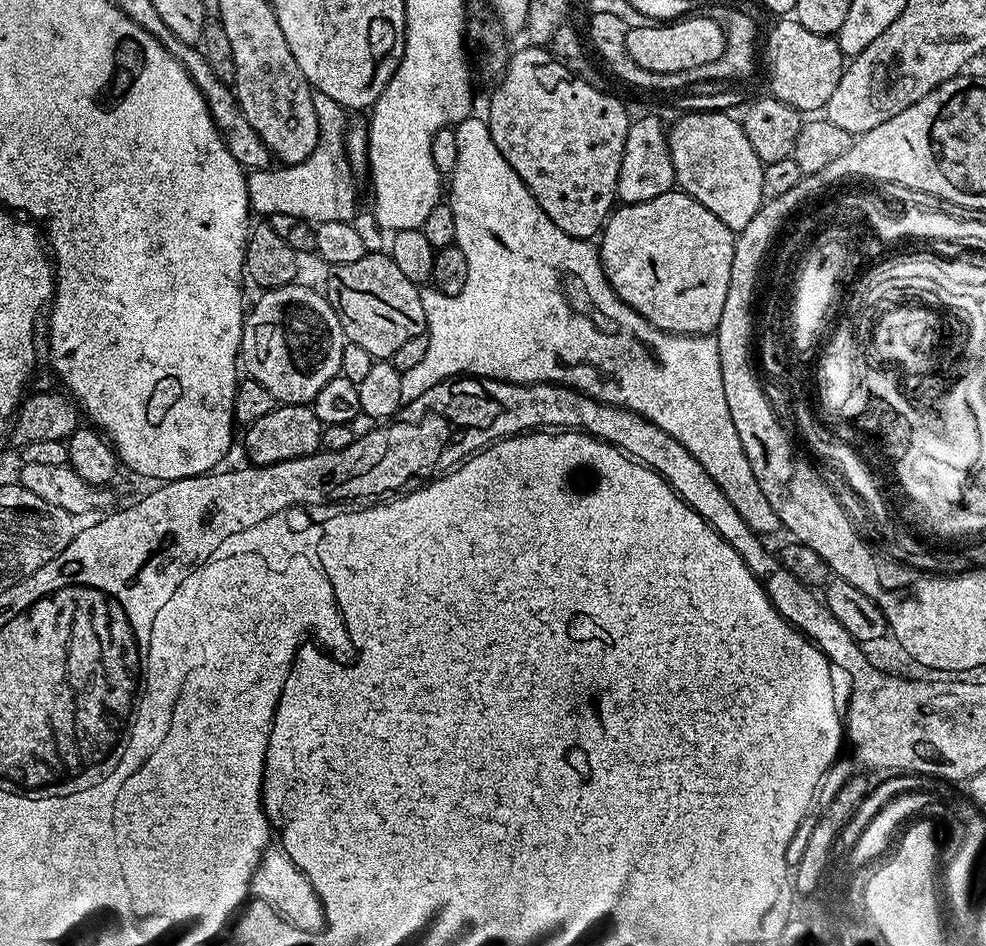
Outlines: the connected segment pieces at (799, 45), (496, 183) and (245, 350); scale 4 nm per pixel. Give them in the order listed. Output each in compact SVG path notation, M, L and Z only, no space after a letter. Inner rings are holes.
M795 18L775 21L768 36L768 60L772 63L771 95L801 114L819 113L830 102L830 94L842 82L846 57L835 35L823 36L806 30Z
M473 114L467 120L459 121L455 125L458 138L458 166L454 166L450 177L450 183L452 183L450 203L454 210L454 230L456 231L455 247L460 248L462 254L466 254L466 286L462 286L462 290L453 296L442 294L431 286L425 287L421 291L422 310L426 310L426 322L428 323L426 358L422 358L422 362L418 362L418 366L413 366L412 369L400 374L404 401L407 402L426 394L426 390L438 386L438 382L462 375L479 376L489 380L505 380L511 384L563 384L565 388L575 388L577 392L584 393L585 396L589 396L599 404L613 404L616 408L625 408L627 412L636 412L639 416L645 416L654 426L666 430L666 434L670 434L670 438L682 442L682 446L686 446L686 450L690 450L690 454L694 454L694 458L698 458L702 470L706 470L706 474L710 474L710 478L714 478L714 482L722 490L722 494L726 494L726 498L730 498L730 506L734 506L734 510L738 510L738 514L746 522L746 526L750 526L752 532L765 534L764 532L777 531L779 533L782 525L778 514L774 514L774 506L770 506L766 494L762 494L762 486L758 486L758 478L754 478L754 470L750 470L750 458L746 458L746 450L742 450L742 442L738 438L738 434L734 430L734 422L730 418L730 406L726 406L726 390L722 390L722 362L718 358L718 342L715 335L680 336L676 332L664 332L650 322L646 322L646 318L642 318L642 314L638 314L630 306L626 306L626 302L622 302L616 291L608 284L597 245L592 240L579 240L558 230L558 226L554 226L554 222L550 222L550 218L546 218L542 206L538 206L538 202L530 194L530 190L524 185L522 178L518 178L518 174L514 174L510 162L506 162L506 158L502 158L502 150L498 150L498 146L494 146L487 119L480 117L479 120L478 116Z
M293 282L286 286L270 288L259 293L260 301L247 309L244 318L244 333L240 343L242 364L248 367L247 375L251 379L262 382L270 394L280 404L311 405L312 400L330 382L330 378L340 375L342 366L342 350L346 337L338 322L338 314L332 308L327 295L323 291L315 292L301 282Z

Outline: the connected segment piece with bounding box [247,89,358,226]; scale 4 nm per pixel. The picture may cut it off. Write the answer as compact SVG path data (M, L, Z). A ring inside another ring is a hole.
M313 89L314 112L320 118L320 142L318 148L300 163L277 168L253 170L247 177L247 196L249 209L262 218L273 214L287 214L300 217L304 221L318 225L322 222L346 221L351 223L356 217L356 179L345 154L344 136L347 132L347 111L334 98L327 97L322 91Z

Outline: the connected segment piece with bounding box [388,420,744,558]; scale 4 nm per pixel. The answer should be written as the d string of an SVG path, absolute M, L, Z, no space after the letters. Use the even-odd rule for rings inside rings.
M540 420L540 424L528 424L528 428L516 428L516 432L500 432L500 436L492 436L492 440L484 440L484 444L476 444L476 448L468 448L468 452L464 452L464 456L456 456L456 460L452 460L452 464L448 464L448 468L440 468L440 472L432 472L432 476L424 476L424 480L416 480L416 484L404 484L404 488L392 488L392 492L388 492L388 500L392 500L392 504L400 504L400 500L408 500L408 496L416 496L416 492L428 492L428 488L432 488L432 484L441 484L443 480L448 480L448 476L456 476L456 472L464 472L464 468L468 468L468 464L472 464L472 460L484 456L484 452L492 452L492 448L504 444L509 438L524 436L585 436L604 444L604 448L619 450L620 456L624 456L624 460L628 460L628 464L636 464L636 468L645 468L647 472L652 472L652 476L656 476L656 480L660 480L660 484L664 484L664 488L668 488L668 492L672 492L672 496L676 496L676 500L680 500L680 504L684 504L684 508L688 508L688 512L692 512L692 516L696 516L696 520L700 520L700 524L704 524L704 528L712 531L712 536L716 536L716 540L728 544L728 548L732 548L732 552L736 552L737 558L744 557L744 552L740 552L740 548L736 548L736 544L732 544L732 540L728 540L728 536L724 536L724 532L720 532L720 528L716 528L716 524L712 524L712 520L708 520L708 516L704 516L704 512L700 512L700 508L696 508L696 504L692 504L692 500L684 500L684 488L676 488L676 484L672 484L672 480L668 480L668 476L664 476L664 472L660 472L660 468L656 468L656 464L648 464L648 460L644 460L644 456L636 456L636 452L628 452L628 448L620 448L620 444L612 444L612 440L608 440L608 436L600 436L600 432L592 432L592 428L588 428L588 424L544 424L544 420Z

